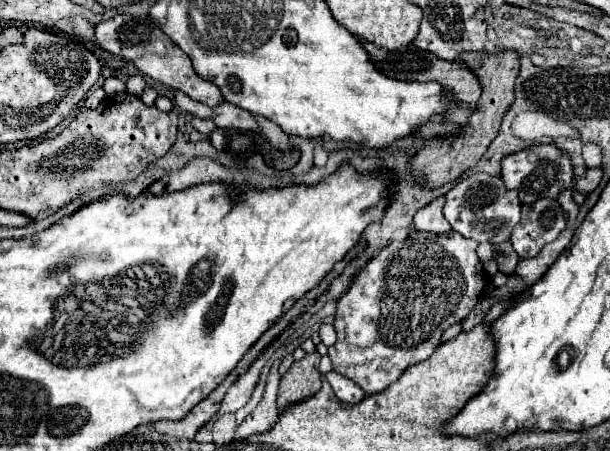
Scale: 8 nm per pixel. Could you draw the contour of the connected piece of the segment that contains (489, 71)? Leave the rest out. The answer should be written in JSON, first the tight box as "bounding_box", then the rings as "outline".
{"bounding_box":[410,51,520,189],"outline":[[[462,51],[460,59],[476,73],[476,77],[482,83],[482,99],[478,103],[478,109],[470,117],[470,131],[460,133],[460,137],[452,139],[432,139],[420,149],[412,161],[410,161],[410,173],[416,185],[428,189],[438,189],[446,183],[452,183],[462,177],[464,171],[472,169],[480,157],[486,153],[486,147],[496,137],[502,115],[508,111],[508,107],[514,101],[514,81],[520,71],[520,55],[516,51],[498,51],[498,53],[476,53],[476,51]]]}

